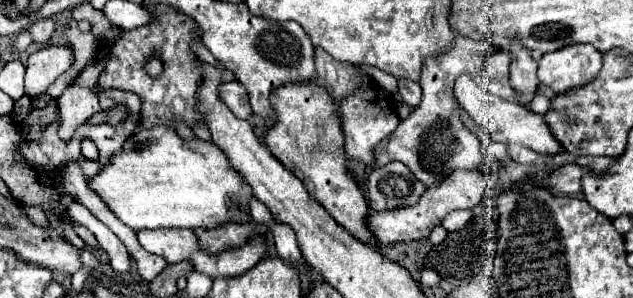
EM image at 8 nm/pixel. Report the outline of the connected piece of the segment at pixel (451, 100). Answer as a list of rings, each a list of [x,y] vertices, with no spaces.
[[[455,34],[455,46],[451,48],[451,52],[427,60],[427,64],[423,66],[423,76],[419,80],[423,88],[423,100],[419,108],[415,108],[405,120],[399,122],[397,130],[387,140],[377,144],[377,148],[373,150],[375,168],[385,166],[393,160],[403,162],[425,186],[439,184],[457,168],[461,170],[481,168],[483,164],[481,142],[461,122],[459,104],[453,96],[453,84],[455,78],[461,74],[471,74],[473,78],[477,78],[479,72],[483,70],[483,56],[487,56],[487,50],[491,48],[493,46],[489,42],[477,42]]]

